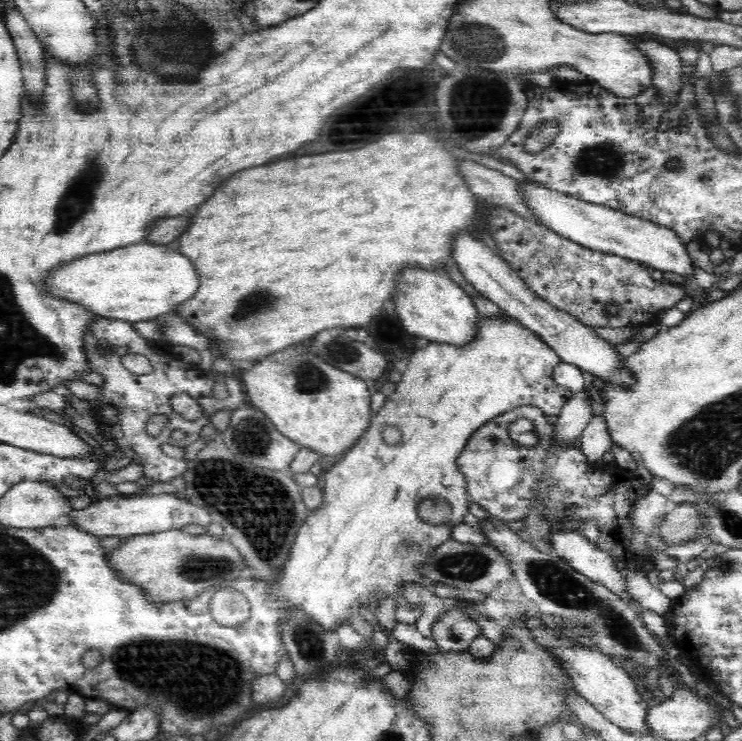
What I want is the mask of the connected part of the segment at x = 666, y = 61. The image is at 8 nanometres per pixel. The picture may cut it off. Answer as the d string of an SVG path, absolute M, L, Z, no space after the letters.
M654 40L640 41L637 47L653 64L652 85L658 87L660 95L667 97L680 94L683 87L682 67L684 63L680 59L679 52Z

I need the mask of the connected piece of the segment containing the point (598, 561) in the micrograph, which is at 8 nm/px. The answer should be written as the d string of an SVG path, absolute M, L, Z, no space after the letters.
M569 531L554 532L549 543L560 558L567 560L570 568L598 584L603 584L622 600L632 604L632 599L625 592L623 578L615 570L609 554L596 549L591 545L591 542L587 541L587 538Z

